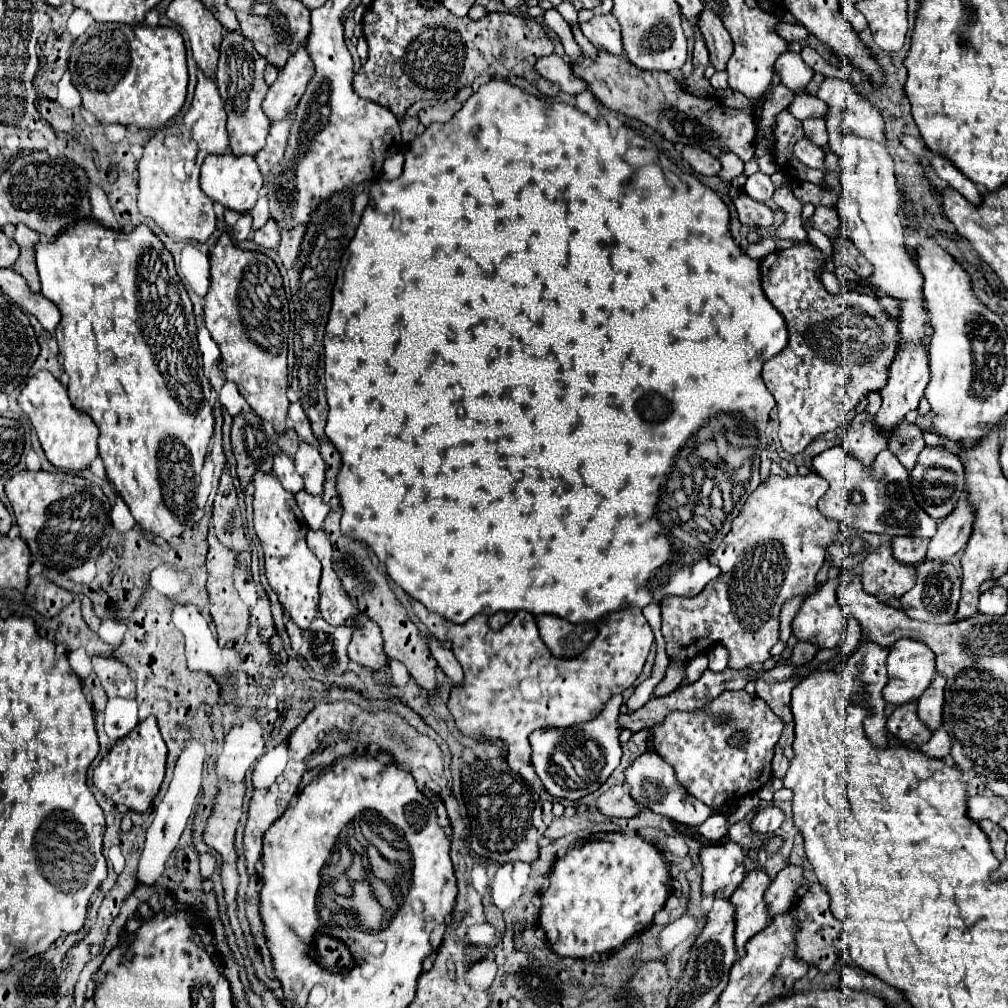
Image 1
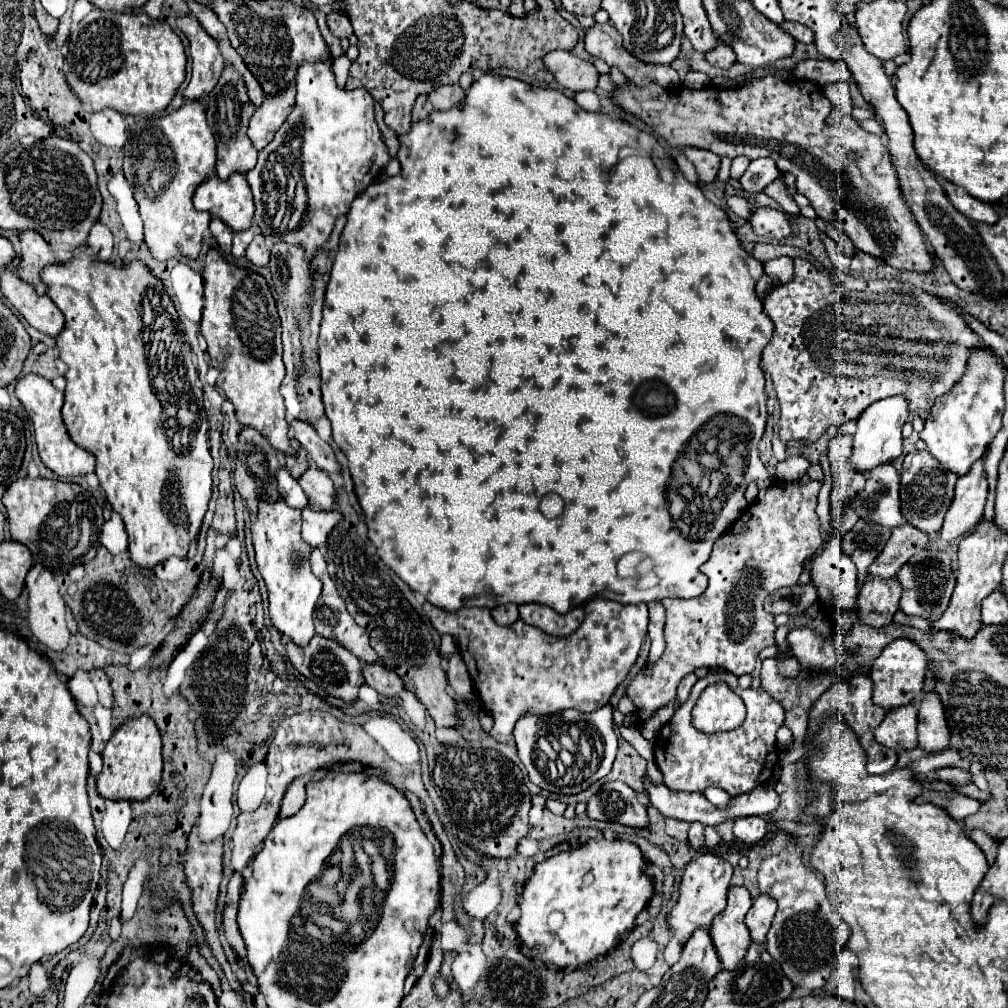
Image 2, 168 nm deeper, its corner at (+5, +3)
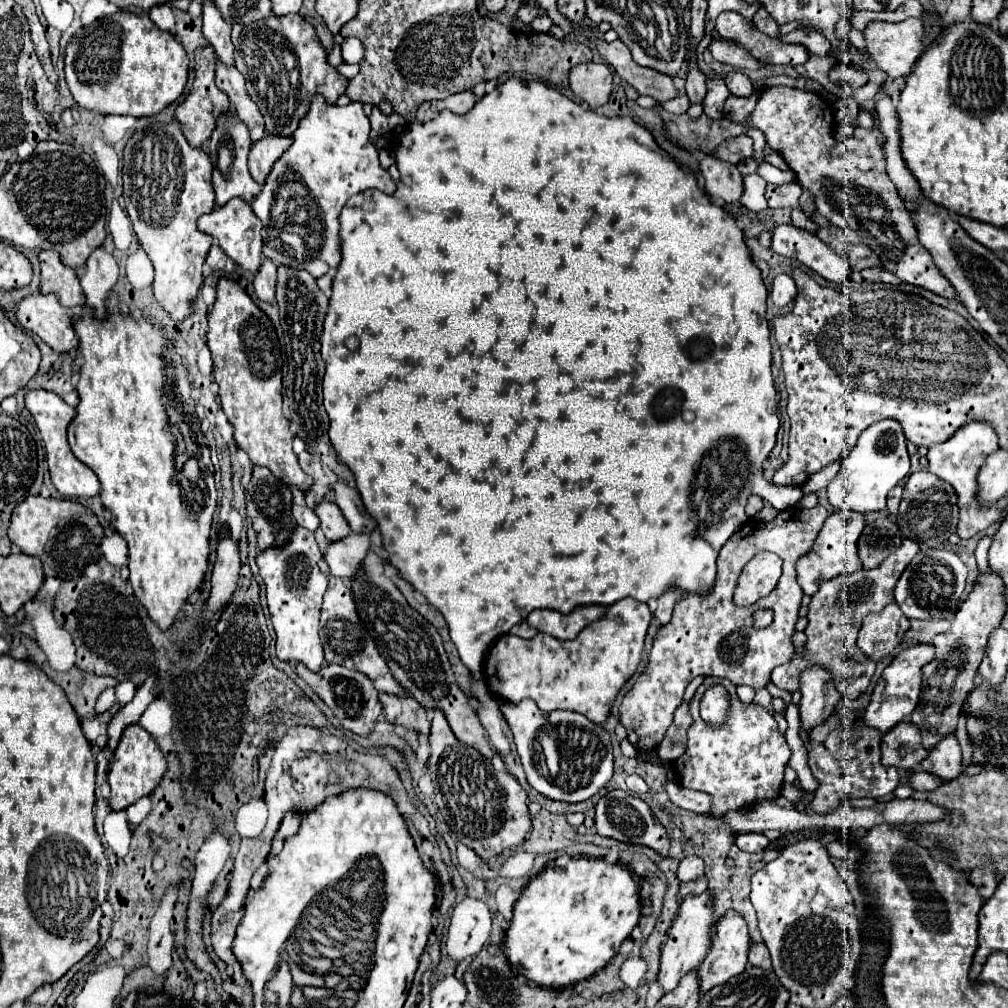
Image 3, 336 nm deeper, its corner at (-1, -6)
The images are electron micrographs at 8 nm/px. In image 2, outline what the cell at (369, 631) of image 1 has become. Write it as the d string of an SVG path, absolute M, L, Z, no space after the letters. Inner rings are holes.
M374 663L374 665L364 665L364 679L366 683L376 689L380 695L384 697L390 697L390 699L398 699L400 697L400 691L404 689L404 683L400 681L400 677L386 669L384 665L380 663Z

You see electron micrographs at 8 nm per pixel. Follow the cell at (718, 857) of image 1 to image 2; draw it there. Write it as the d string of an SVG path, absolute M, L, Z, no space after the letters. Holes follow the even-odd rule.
M704 853L698 859L690 861L686 865L686 871L682 875L680 881L680 895L678 901L674 905L674 909L668 913L666 923L668 929L672 933L672 937L684 945L692 933L696 929L710 929L712 919L724 911L726 907L726 895L728 895L728 887L730 887L730 879L732 879L732 867L728 861L724 861L722 857L714 855L714 853Z

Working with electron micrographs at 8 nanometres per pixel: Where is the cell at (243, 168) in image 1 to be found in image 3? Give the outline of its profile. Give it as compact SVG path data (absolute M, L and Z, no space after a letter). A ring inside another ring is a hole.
M232 198L230 202L226 202L224 206L218 206L214 208L212 212L204 214L198 218L198 228L206 234L210 234L218 244L220 248L236 262L240 264L244 270L250 270L250 272L256 272L260 262L262 262L262 236L260 236L260 230L262 230L262 222L260 218L254 214L252 206L242 200L242 198Z

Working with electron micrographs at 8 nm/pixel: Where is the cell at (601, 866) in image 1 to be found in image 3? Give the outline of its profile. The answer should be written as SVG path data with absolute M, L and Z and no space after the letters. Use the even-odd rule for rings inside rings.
M586 856L582 860L570 860L564 868L546 868L522 890L514 906L510 928L506 930L504 952L512 966L520 964L524 968L524 974L530 982L550 988L570 986L590 978L614 958L620 944L630 938L630 932L634 930L634 926L638 926L640 912L640 884L636 882L628 864L608 864L604 858Z

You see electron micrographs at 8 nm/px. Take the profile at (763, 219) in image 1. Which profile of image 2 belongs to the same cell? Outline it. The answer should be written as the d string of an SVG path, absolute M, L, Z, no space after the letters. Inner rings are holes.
M760 207L752 213L750 223L752 223L754 231L762 237L778 239L778 241L792 237L792 225L790 225L786 213L782 213L782 211L776 211L770 207Z

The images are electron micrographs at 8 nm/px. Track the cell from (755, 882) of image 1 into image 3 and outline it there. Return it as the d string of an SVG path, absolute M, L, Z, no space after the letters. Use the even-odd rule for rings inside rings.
M728 910L716 922L716 936L712 940L708 956L704 958L704 962L700 964L700 970L698 970L702 992L708 992L714 986L722 986L732 976L742 974L744 968L746 968L746 962L748 962L748 948L750 948L750 934L748 934L748 924L746 924L744 916L736 910Z

